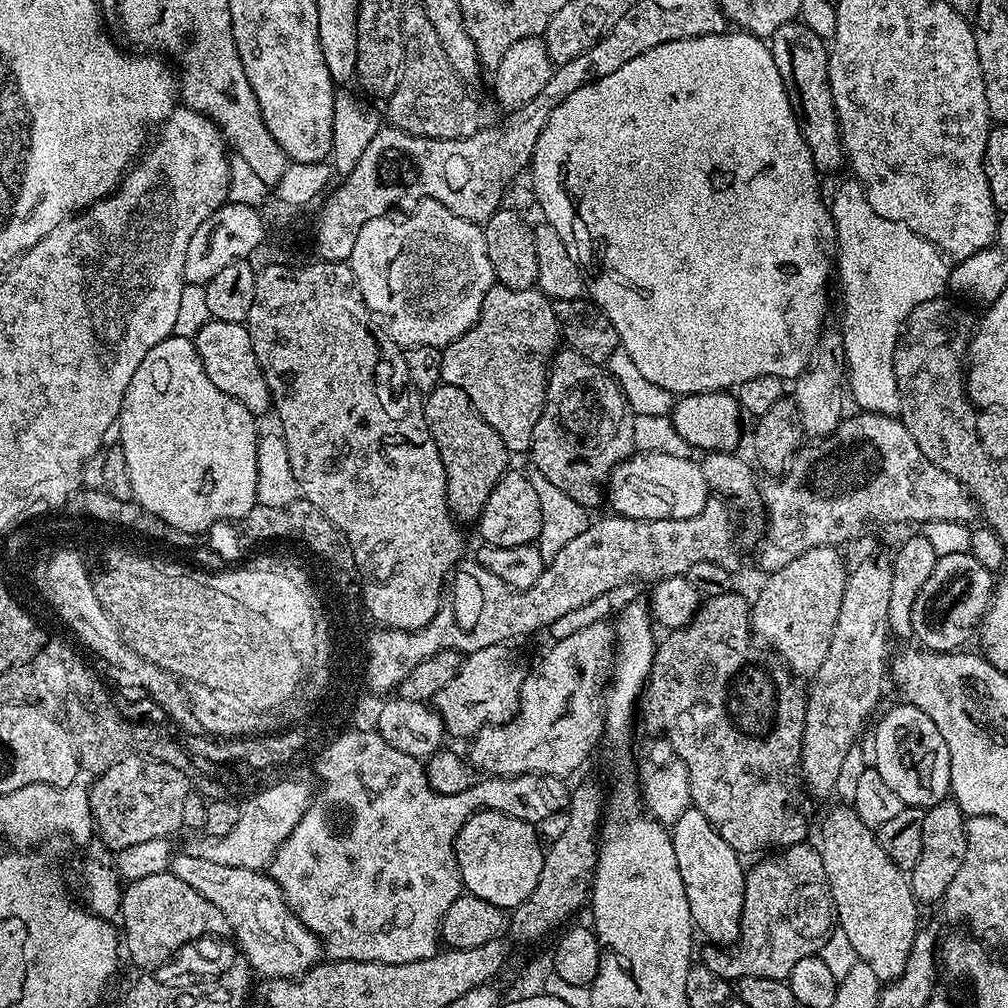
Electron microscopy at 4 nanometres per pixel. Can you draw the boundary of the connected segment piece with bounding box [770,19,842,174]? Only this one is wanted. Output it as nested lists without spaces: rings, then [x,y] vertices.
[[[795,19],[786,26],[778,26],[778,30],[774,30],[770,37],[770,47],[774,66],[778,66],[778,74],[782,74],[788,100],[802,121],[806,146],[810,150],[817,173],[834,171],[836,163],[842,160],[842,145],[840,123],[836,117],[836,107],[830,90],[828,77],[830,48],[825,37],[810,30],[810,26],[806,26],[799,19]]]

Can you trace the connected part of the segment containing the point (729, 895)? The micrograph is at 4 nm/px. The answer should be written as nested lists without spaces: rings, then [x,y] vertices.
[[[695,806],[688,808],[678,822],[671,824],[670,835],[695,931],[699,935],[701,932],[712,944],[735,945],[740,939],[746,871],[745,865],[740,865],[741,853],[733,850],[730,842],[722,838],[719,828],[714,827],[706,814]]]

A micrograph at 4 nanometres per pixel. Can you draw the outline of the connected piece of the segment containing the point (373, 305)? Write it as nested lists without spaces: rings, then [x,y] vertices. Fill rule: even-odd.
[[[426,200],[422,204],[417,204],[409,212],[393,210],[387,212],[384,216],[370,218],[370,222],[366,222],[366,226],[362,226],[362,230],[358,230],[358,238],[354,242],[354,250],[350,257],[350,267],[356,279],[356,289],[362,294],[362,298],[366,302],[366,306],[372,311],[373,317],[384,329],[385,334],[394,343],[403,346],[405,349],[421,344],[422,346],[434,346],[443,350],[449,344],[454,343],[459,336],[466,334],[466,330],[470,330],[470,326],[474,326],[474,322],[480,317],[482,302],[486,298],[486,294],[496,283],[494,266],[490,266],[490,254],[486,252],[486,238],[484,237],[483,227],[470,222],[466,218],[458,218],[458,214],[454,214],[447,206],[439,204],[436,200]]]

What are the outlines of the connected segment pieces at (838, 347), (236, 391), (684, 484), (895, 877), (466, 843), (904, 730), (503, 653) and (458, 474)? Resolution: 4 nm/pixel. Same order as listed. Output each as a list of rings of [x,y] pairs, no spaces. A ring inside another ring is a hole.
[[[825,330],[812,352],[808,368],[794,381],[794,399],[798,412],[802,414],[804,435],[808,438],[823,438],[833,435],[846,418],[846,365],[844,363],[844,337],[839,331]]]
[[[211,318],[205,321],[194,335],[194,343],[198,358],[206,370],[206,378],[210,378],[210,382],[214,382],[222,394],[230,394],[230,398],[242,402],[242,406],[251,410],[253,416],[263,417],[263,412],[272,408],[272,395],[262,374],[262,366],[258,366],[247,327],[238,322],[222,322]]]
[[[637,451],[628,459],[623,460],[606,481],[606,500],[612,503],[611,511],[617,516],[635,520],[694,518],[694,514],[704,509],[708,499],[710,499],[708,480],[702,474],[699,463],[695,459],[674,458],[671,454]]]
[[[851,806],[832,808],[820,824],[818,847],[832,891],[832,906],[838,928],[846,932],[860,962],[870,966],[881,982],[891,982],[906,970],[918,931],[912,881],[886,854],[879,835]]]
[[[476,812],[456,836],[456,861],[463,891],[505,910],[516,908],[534,894],[545,851],[537,825],[505,812]]]
[[[907,702],[890,709],[877,726],[874,766],[907,807],[927,810],[949,795],[950,750],[942,734],[938,734],[938,726],[930,722],[925,712]]]
[[[508,644],[486,646],[477,652],[469,652],[460,661],[458,674],[442,690],[438,690],[434,707],[442,718],[445,733],[449,737],[478,735],[483,728],[504,724],[520,709],[520,691],[524,686],[526,664],[511,652]]]
[[[441,382],[433,392],[427,393],[424,417],[432,429],[432,437],[446,470],[449,510],[457,521],[479,521],[486,498],[490,498],[496,483],[509,471],[508,448],[482,418],[482,414],[478,414],[470,398],[466,398],[466,390],[458,390],[458,386]]]

